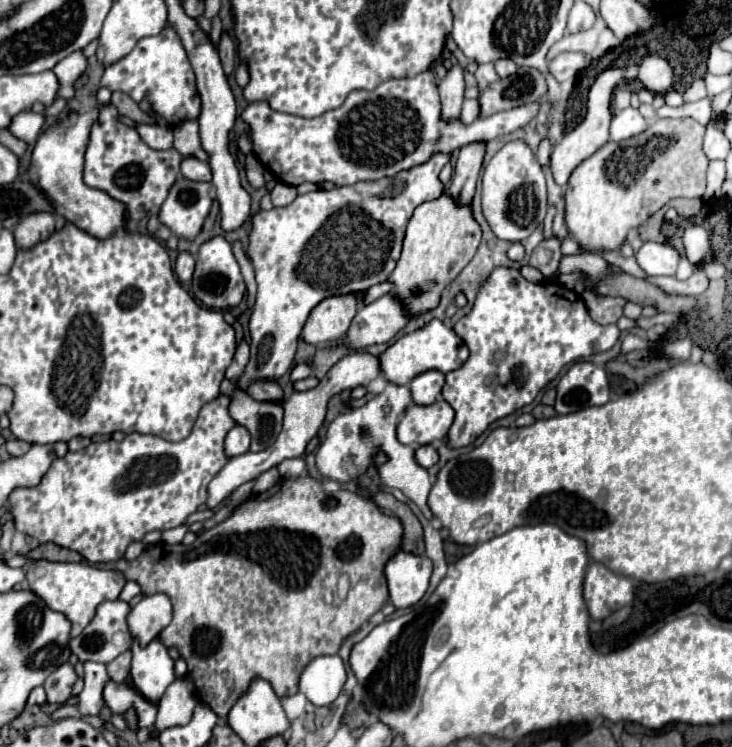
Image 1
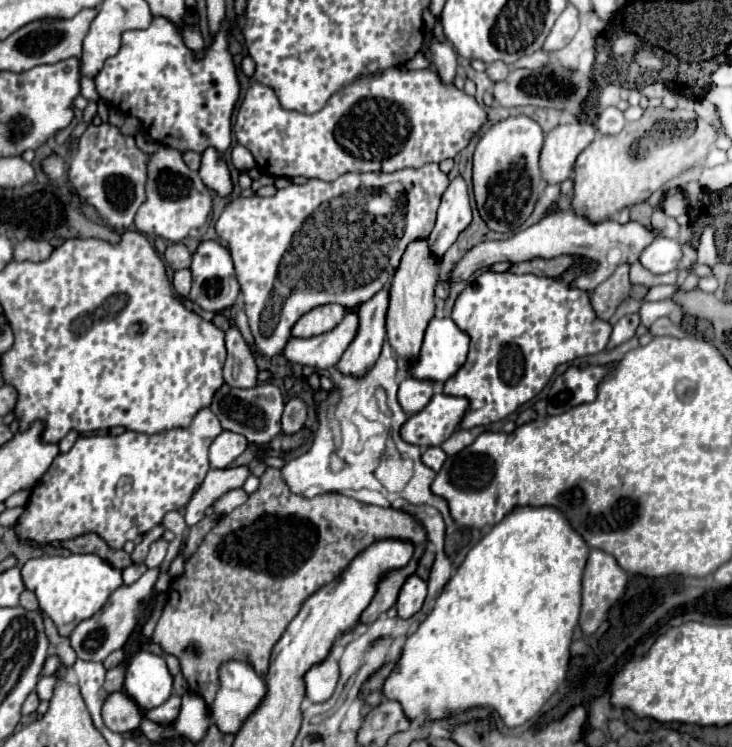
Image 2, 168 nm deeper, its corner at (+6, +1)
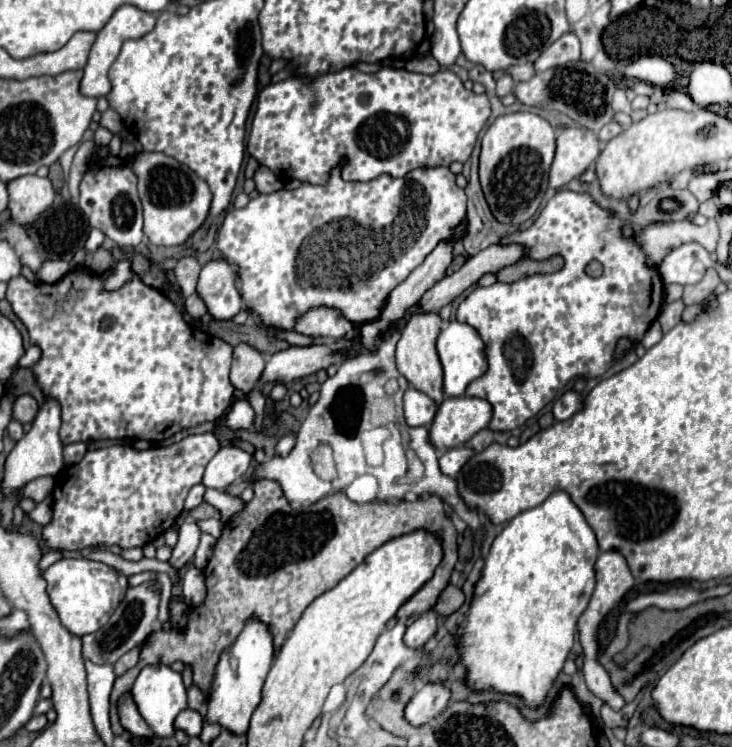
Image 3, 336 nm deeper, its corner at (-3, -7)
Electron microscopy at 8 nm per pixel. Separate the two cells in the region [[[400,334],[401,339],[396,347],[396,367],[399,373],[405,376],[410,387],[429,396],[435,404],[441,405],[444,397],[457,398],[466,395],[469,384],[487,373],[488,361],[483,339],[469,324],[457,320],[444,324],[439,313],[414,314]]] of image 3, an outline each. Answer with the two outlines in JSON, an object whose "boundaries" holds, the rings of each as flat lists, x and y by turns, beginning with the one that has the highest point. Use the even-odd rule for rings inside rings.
{"boundaries":[[[439,313,414,314,400,331,401,339,396,347,396,367,402,376,405,376,410,387,423,392,441,405,445,397,443,384,444,372,438,356,437,341,443,321]],[[457,320,445,322,438,336,437,349,444,372,445,397,457,398,466,395,469,384,487,373,488,361,483,339,469,324]]]}

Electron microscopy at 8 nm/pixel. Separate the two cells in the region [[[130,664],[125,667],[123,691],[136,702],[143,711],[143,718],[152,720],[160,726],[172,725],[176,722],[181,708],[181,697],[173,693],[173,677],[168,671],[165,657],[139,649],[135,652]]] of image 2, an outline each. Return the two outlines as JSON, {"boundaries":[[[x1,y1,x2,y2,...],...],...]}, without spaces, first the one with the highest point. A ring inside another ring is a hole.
{"boundaries":[[[139,649,125,667,123,691,141,711,149,711,169,700,173,694,173,677,165,657]],[[173,693,169,700,156,708,151,708,149,711,143,711,143,718,152,720,160,726,172,725,176,722,179,710,181,708,181,697]]]}

